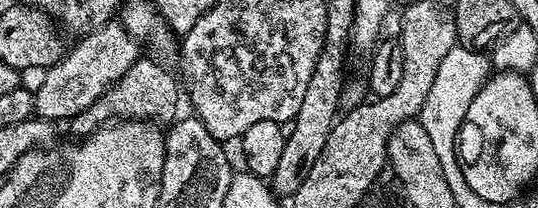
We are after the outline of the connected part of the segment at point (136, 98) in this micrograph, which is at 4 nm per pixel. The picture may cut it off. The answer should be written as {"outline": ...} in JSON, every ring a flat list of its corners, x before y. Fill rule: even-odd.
{"outline":[[139,57,96,102,88,105,88,109,84,109,84,113,69,120,68,127,74,134,71,136,85,137,97,131,99,127,121,120,123,117,170,125,179,118,179,115,177,81,160,64,153,63,146,57]]}

